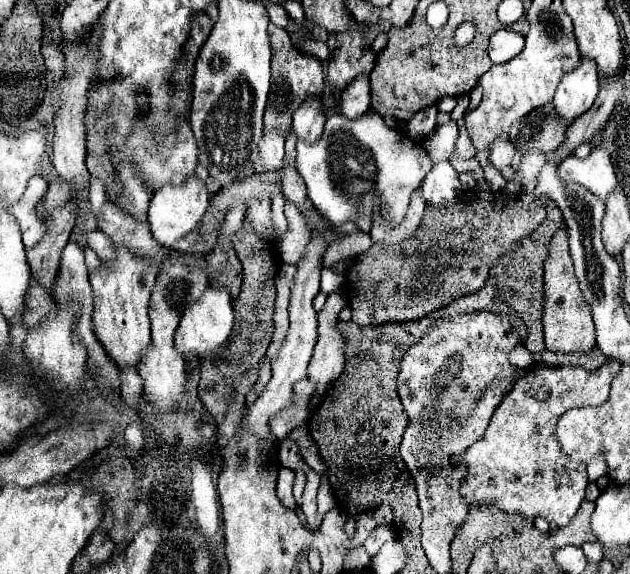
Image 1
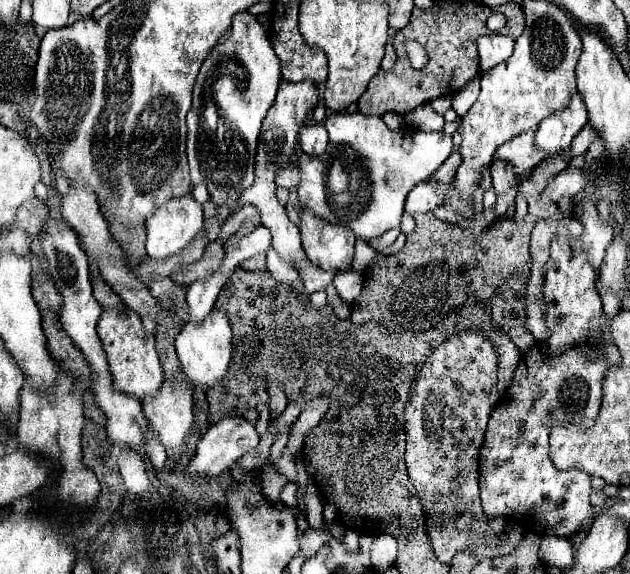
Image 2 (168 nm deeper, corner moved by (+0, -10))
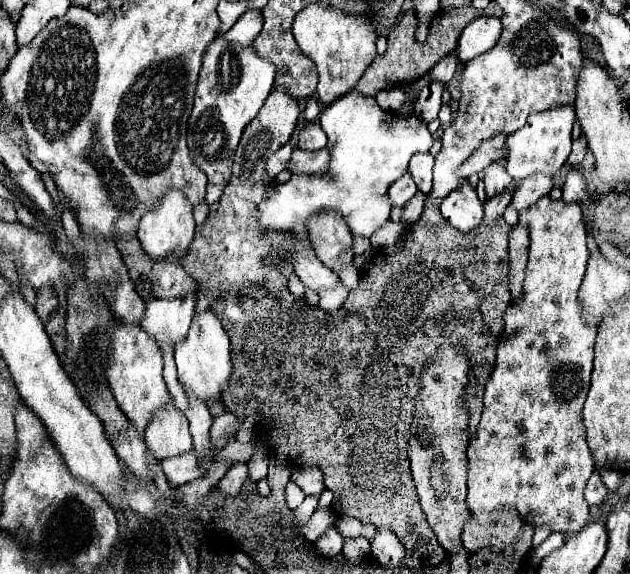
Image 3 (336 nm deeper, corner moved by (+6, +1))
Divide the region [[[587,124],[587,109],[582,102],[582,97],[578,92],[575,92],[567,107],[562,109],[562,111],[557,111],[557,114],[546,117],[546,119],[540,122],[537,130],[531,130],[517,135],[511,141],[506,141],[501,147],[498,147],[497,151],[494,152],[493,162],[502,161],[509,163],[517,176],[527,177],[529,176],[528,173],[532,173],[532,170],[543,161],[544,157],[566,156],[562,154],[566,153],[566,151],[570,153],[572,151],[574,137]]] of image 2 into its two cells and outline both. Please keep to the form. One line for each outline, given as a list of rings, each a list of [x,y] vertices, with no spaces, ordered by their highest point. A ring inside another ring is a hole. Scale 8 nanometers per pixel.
[[[575,92],[566,108],[540,122],[535,130],[534,146],[547,158],[566,156],[562,153],[572,151],[574,137],[587,124],[587,109]]]
[[[531,130],[506,141],[494,152],[493,162],[509,163],[517,176],[529,176],[544,158],[543,151],[534,146],[534,137],[535,130]]]

